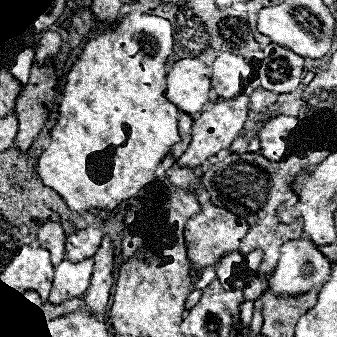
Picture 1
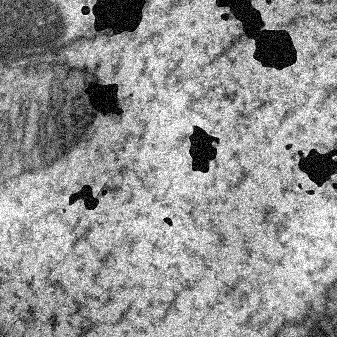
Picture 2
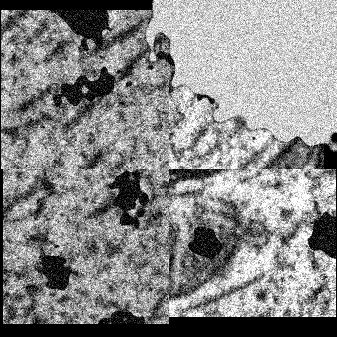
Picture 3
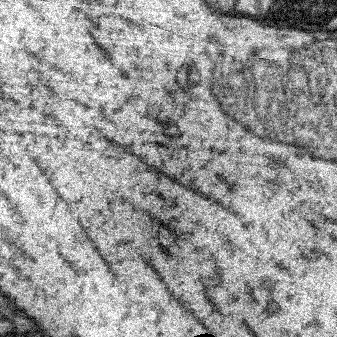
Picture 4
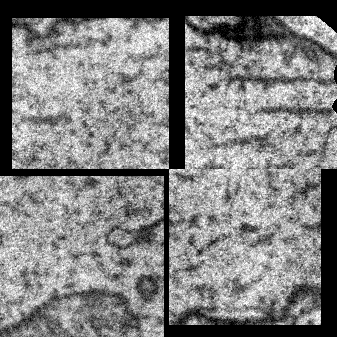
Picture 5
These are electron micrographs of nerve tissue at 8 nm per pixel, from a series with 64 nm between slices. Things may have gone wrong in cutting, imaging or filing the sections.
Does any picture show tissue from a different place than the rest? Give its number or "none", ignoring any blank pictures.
1

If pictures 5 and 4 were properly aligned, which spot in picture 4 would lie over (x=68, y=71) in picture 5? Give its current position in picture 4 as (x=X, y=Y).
(x=84, y=297)

